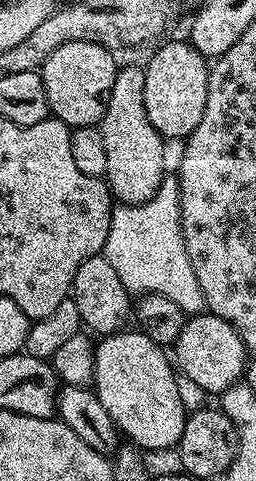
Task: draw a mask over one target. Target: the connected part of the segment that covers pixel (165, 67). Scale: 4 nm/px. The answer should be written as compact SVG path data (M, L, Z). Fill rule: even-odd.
M179 40L167 43L160 43L154 49L156 52L152 54L151 61L145 64L145 110L149 122L160 136L186 138L205 114L209 64L190 43L183 41L182 44Z

